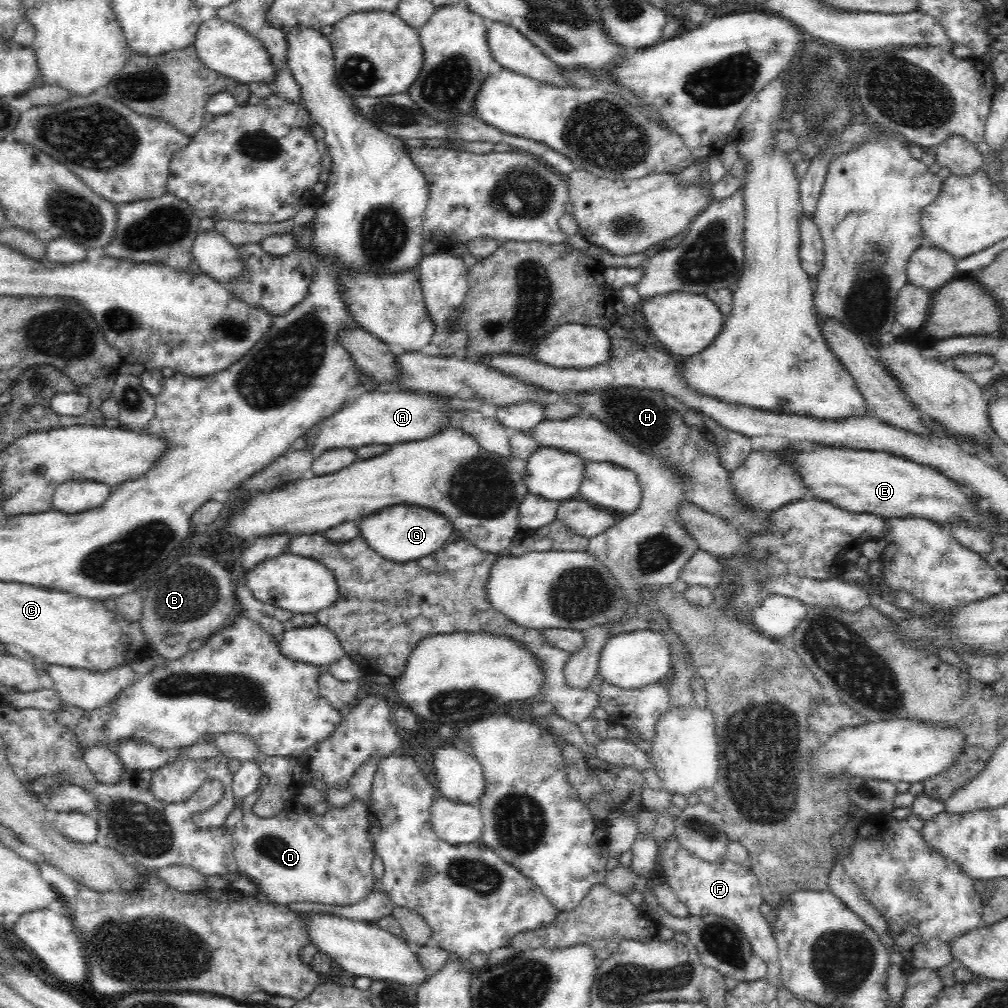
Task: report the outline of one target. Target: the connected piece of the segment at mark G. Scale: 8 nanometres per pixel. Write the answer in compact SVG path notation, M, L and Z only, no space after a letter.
M396 505L380 510L359 524L361 537L384 559L396 563L420 560L440 550L454 538L452 523L438 511L414 505Z

